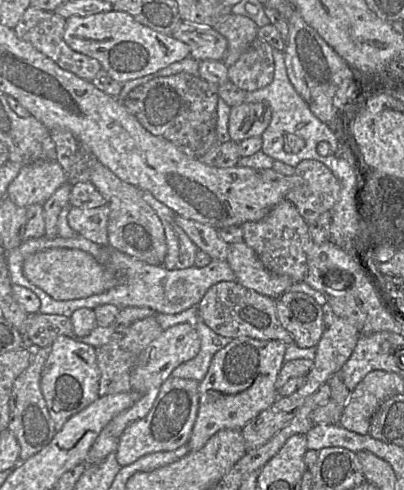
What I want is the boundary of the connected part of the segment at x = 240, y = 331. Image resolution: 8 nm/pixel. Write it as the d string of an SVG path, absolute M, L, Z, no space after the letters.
M222 281L211 286L197 305L197 314L215 333L226 338L279 340L286 345L294 343L277 318L275 300L245 288L236 281Z

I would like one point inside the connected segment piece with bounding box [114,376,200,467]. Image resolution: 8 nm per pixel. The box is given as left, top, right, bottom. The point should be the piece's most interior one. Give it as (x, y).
(168, 425)

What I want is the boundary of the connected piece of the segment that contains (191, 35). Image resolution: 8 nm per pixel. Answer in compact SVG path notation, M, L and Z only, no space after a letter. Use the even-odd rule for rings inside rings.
M181 21L171 34L190 47L190 56L197 60L221 60L227 51L226 38L208 25Z

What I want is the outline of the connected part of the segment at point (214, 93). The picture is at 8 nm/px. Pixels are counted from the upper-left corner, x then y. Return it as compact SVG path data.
M182 72L156 77L137 86L129 92L123 103L151 134L165 138L191 158L200 158L217 144L218 87L200 76Z

